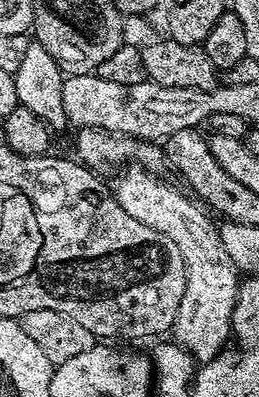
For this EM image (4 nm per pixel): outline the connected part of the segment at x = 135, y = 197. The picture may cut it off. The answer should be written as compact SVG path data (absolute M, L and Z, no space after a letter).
M133 163L118 173L121 174L111 186L111 192L119 207L123 207L127 215L139 219L139 223L147 223L151 231L159 231L159 235L171 239L183 257L185 290L179 299L179 309L171 330L172 340L194 362L204 363L215 359L230 344L233 307L237 302L239 288L239 270L231 263L231 255L227 255L223 247L218 226L213 226L210 214L203 213L196 200L160 181L156 172L142 169Z

